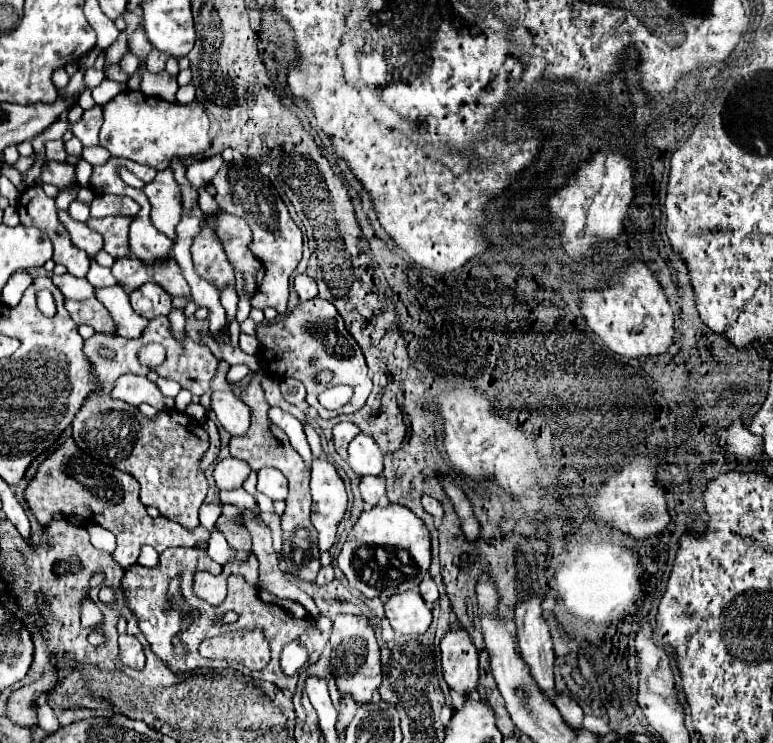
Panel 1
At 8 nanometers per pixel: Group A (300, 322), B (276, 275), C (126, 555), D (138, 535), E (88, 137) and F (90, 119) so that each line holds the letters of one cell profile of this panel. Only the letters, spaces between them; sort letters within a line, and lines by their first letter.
A
B
C D
E F

